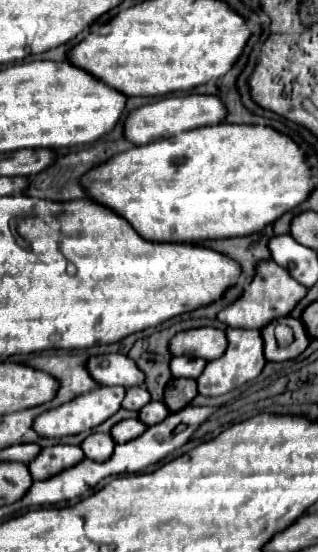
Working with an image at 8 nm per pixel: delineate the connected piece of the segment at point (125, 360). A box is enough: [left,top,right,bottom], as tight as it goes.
[86,354,144,388]

